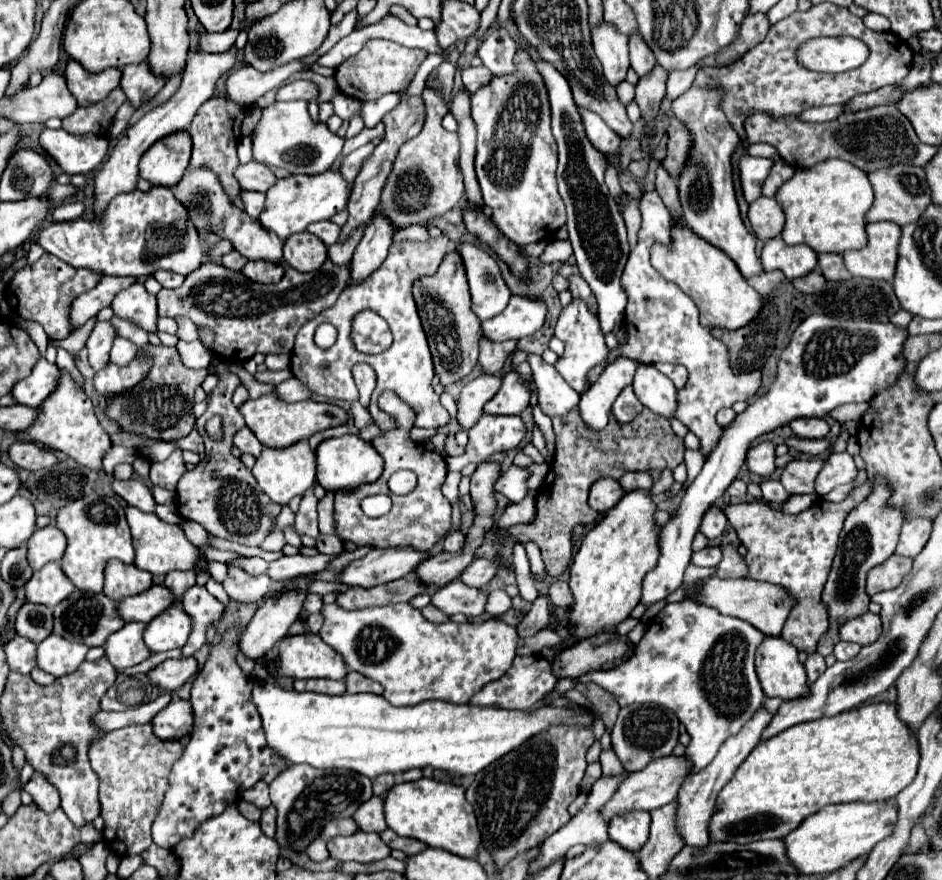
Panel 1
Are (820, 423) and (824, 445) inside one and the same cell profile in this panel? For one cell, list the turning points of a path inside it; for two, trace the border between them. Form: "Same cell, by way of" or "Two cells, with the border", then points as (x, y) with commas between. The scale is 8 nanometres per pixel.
Two cells, with the border (790, 434), (801, 439), (815, 440), (825, 438)

